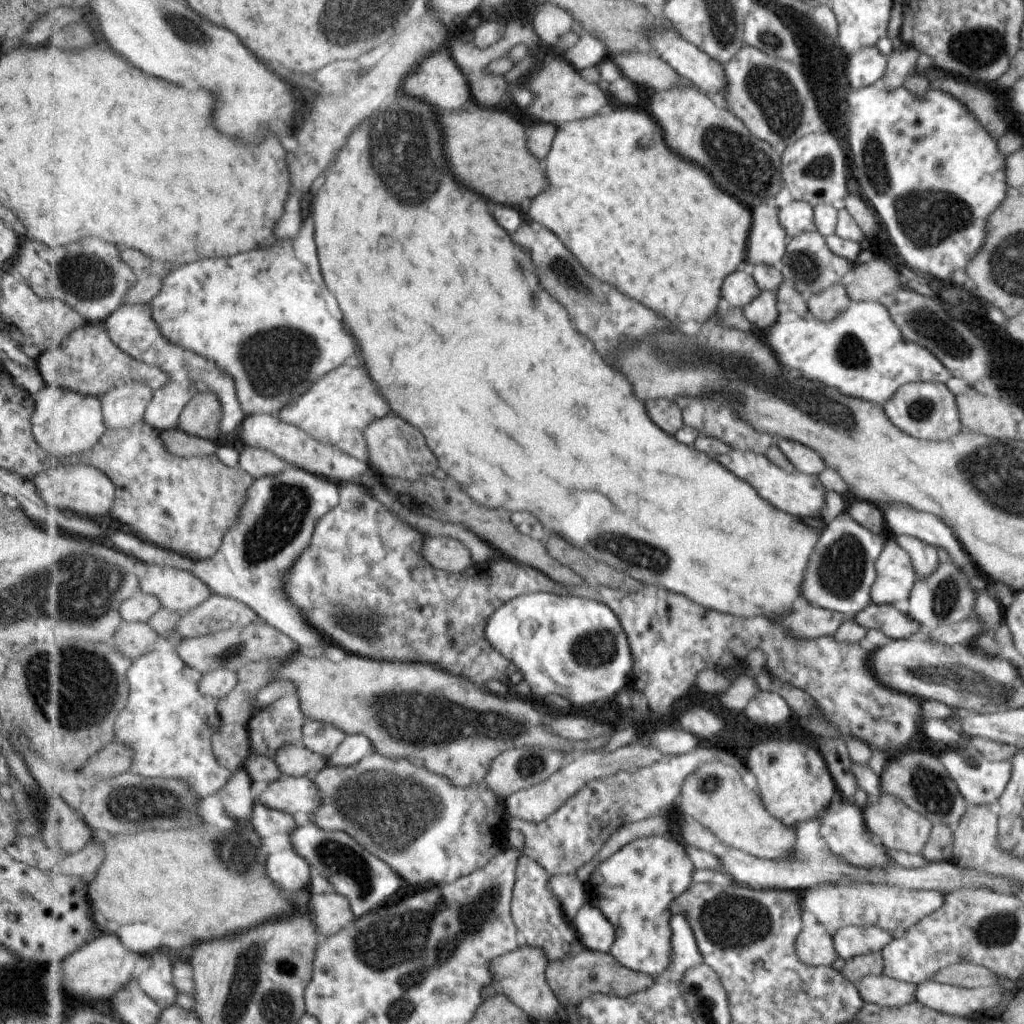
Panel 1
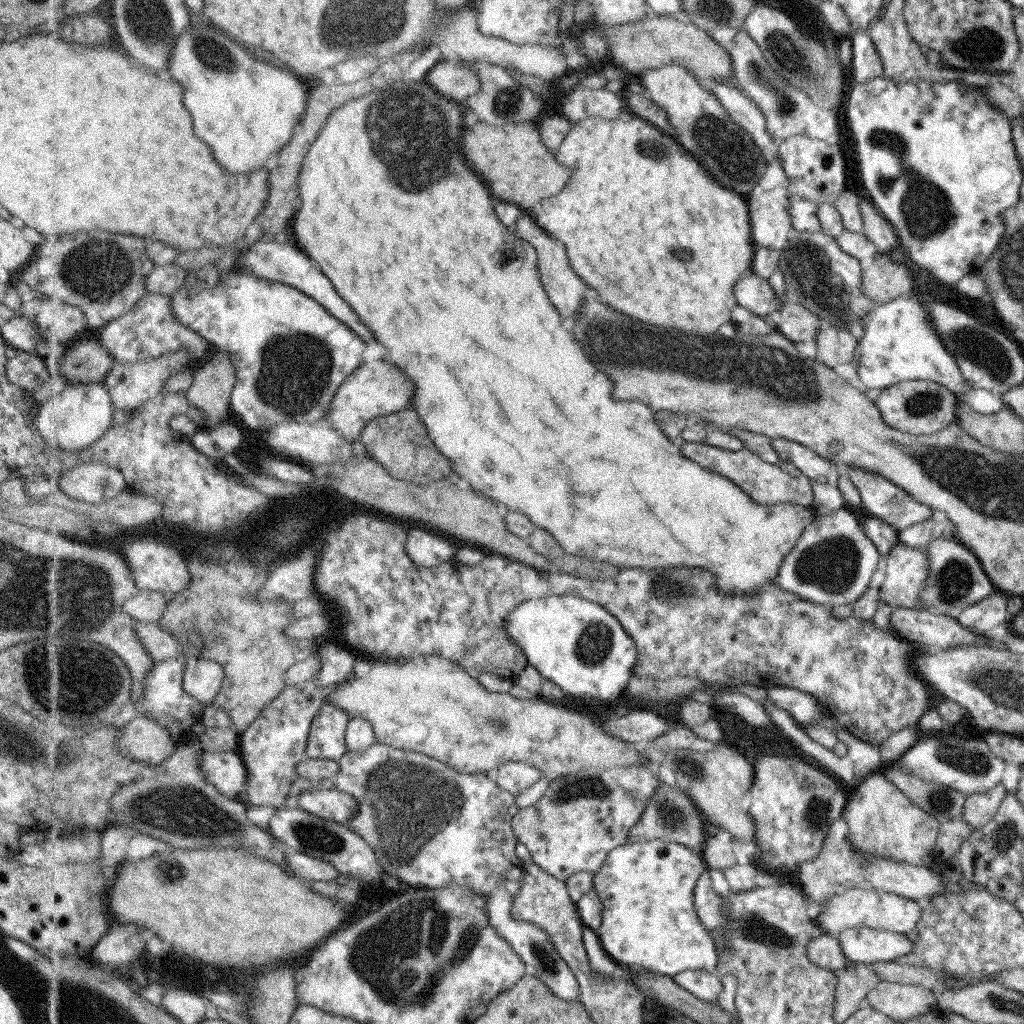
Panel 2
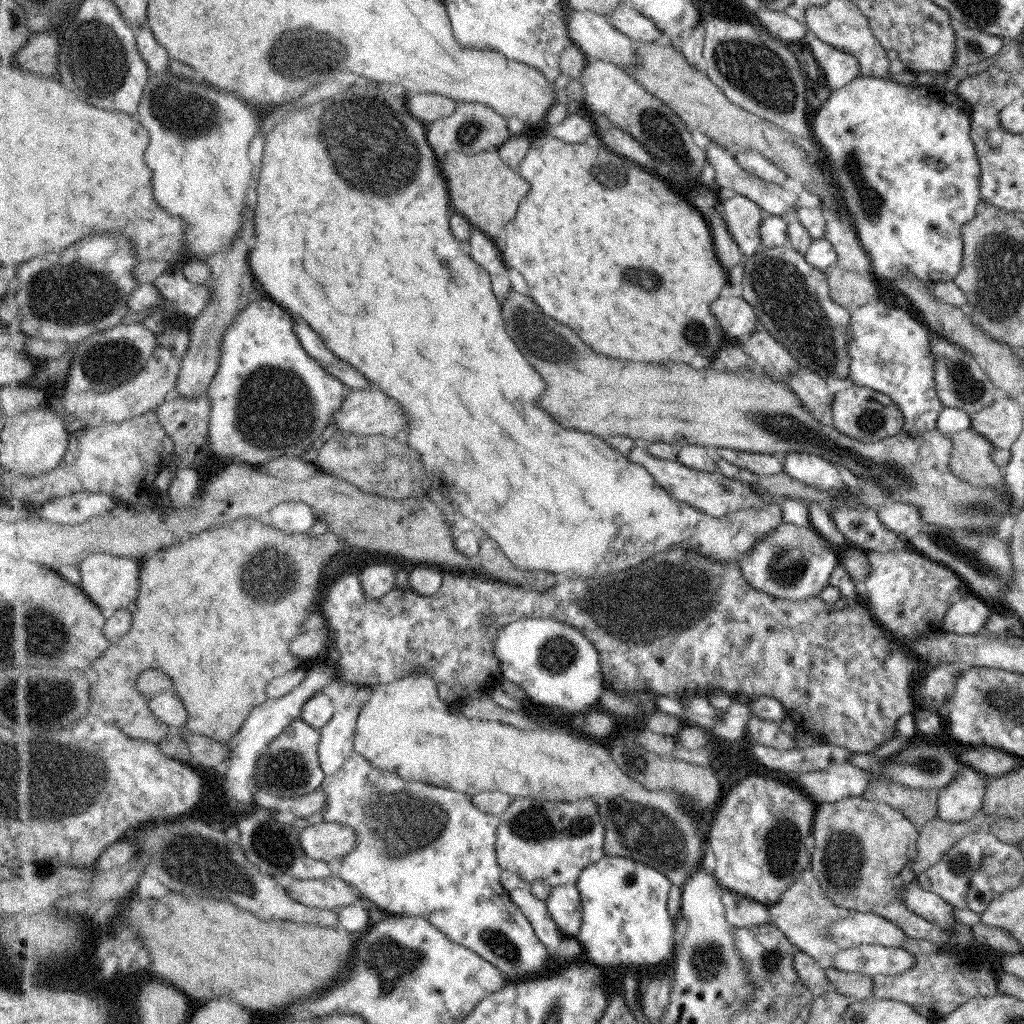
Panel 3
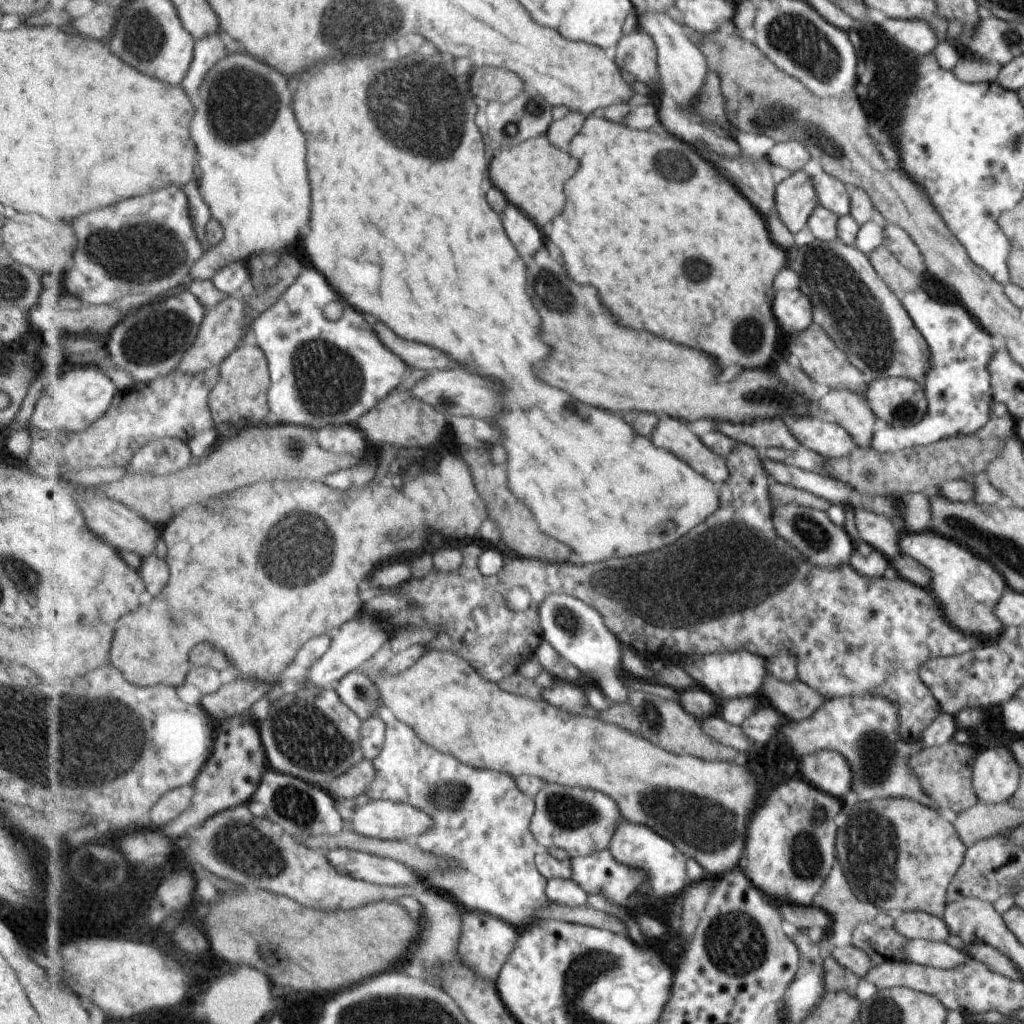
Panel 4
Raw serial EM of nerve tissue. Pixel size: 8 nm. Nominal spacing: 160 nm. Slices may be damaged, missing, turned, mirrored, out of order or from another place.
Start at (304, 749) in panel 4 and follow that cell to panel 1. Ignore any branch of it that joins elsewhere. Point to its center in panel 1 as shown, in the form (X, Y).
(325, 739)

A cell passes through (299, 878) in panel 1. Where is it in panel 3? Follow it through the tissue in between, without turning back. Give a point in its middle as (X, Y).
(327, 894)

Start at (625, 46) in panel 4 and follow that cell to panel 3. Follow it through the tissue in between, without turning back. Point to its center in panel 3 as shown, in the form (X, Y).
(610, 90)

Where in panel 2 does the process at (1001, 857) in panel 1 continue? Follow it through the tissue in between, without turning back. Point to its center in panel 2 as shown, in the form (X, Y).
(979, 809)

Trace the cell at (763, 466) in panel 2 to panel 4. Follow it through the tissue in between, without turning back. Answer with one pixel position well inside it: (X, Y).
(673, 434)

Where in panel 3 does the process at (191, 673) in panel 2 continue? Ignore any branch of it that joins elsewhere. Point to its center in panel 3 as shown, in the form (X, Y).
(170, 707)

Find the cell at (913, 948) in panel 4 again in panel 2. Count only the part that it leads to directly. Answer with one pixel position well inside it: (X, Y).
(861, 946)

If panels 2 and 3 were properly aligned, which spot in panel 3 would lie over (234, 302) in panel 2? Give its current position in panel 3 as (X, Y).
(192, 330)

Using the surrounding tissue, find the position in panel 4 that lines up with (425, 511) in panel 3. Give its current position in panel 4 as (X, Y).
(462, 488)

